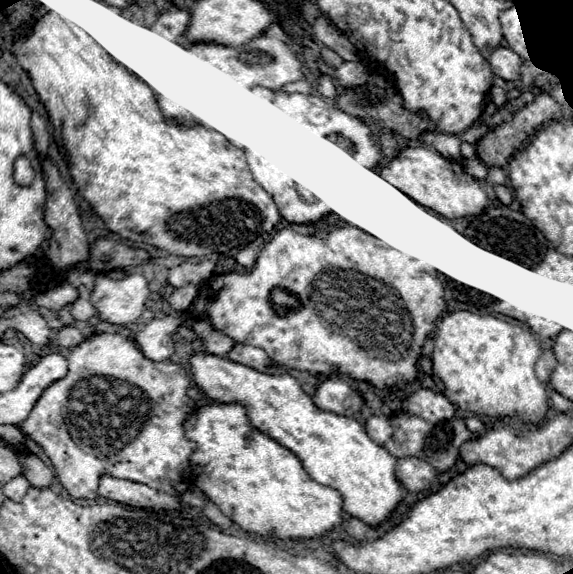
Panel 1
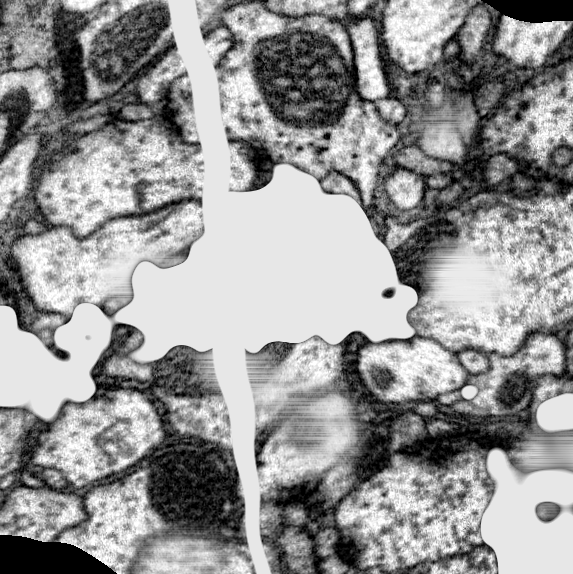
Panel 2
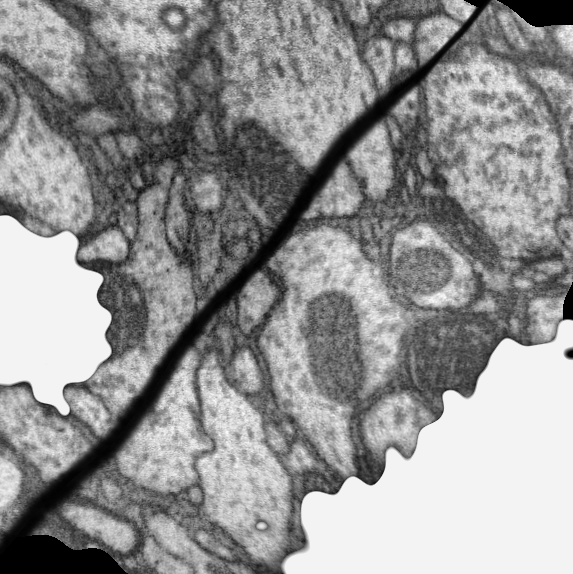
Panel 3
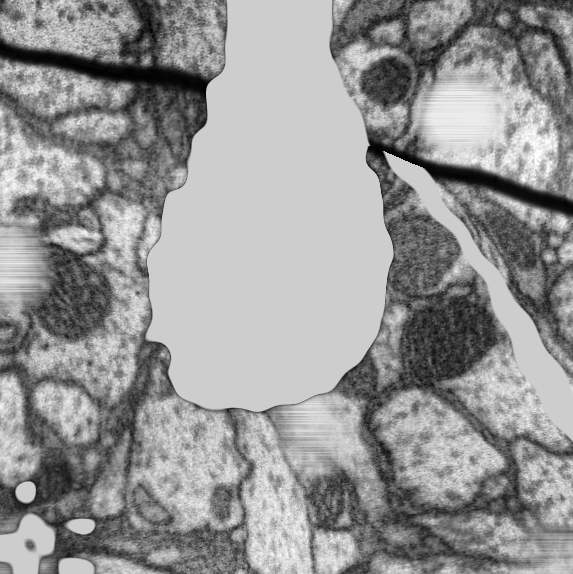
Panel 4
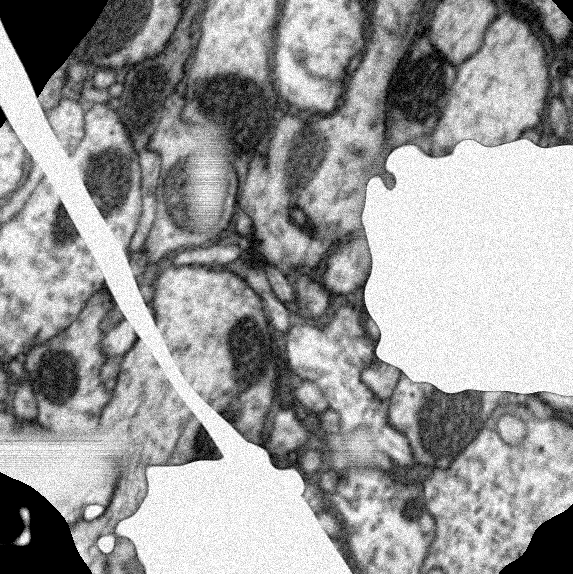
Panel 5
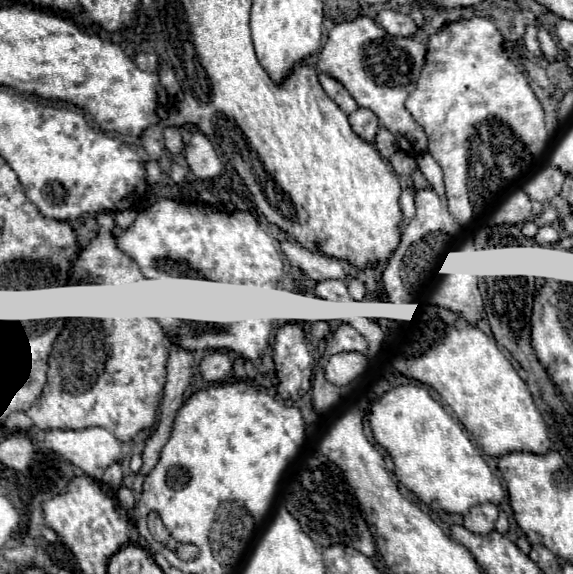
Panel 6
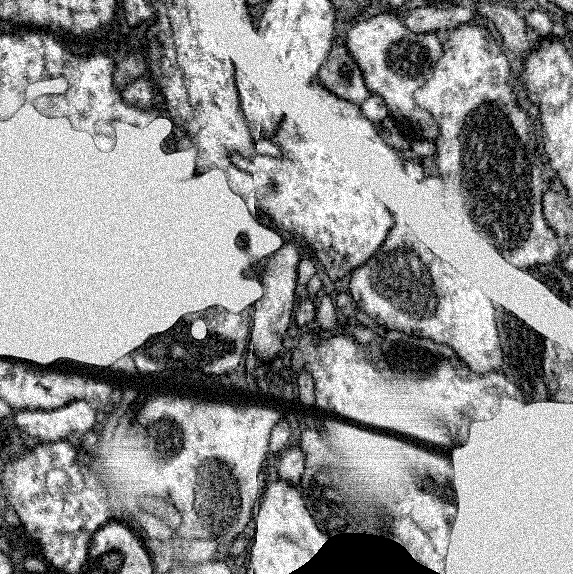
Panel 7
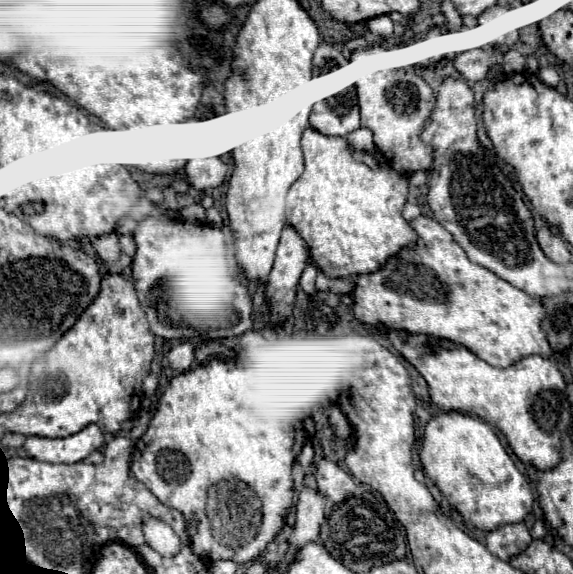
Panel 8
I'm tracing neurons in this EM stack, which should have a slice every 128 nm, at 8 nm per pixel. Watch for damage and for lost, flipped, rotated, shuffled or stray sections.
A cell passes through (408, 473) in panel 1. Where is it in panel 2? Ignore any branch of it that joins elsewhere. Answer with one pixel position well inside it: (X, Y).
(45, 329)

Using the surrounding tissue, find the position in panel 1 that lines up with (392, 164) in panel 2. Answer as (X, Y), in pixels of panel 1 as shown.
(117, 317)

